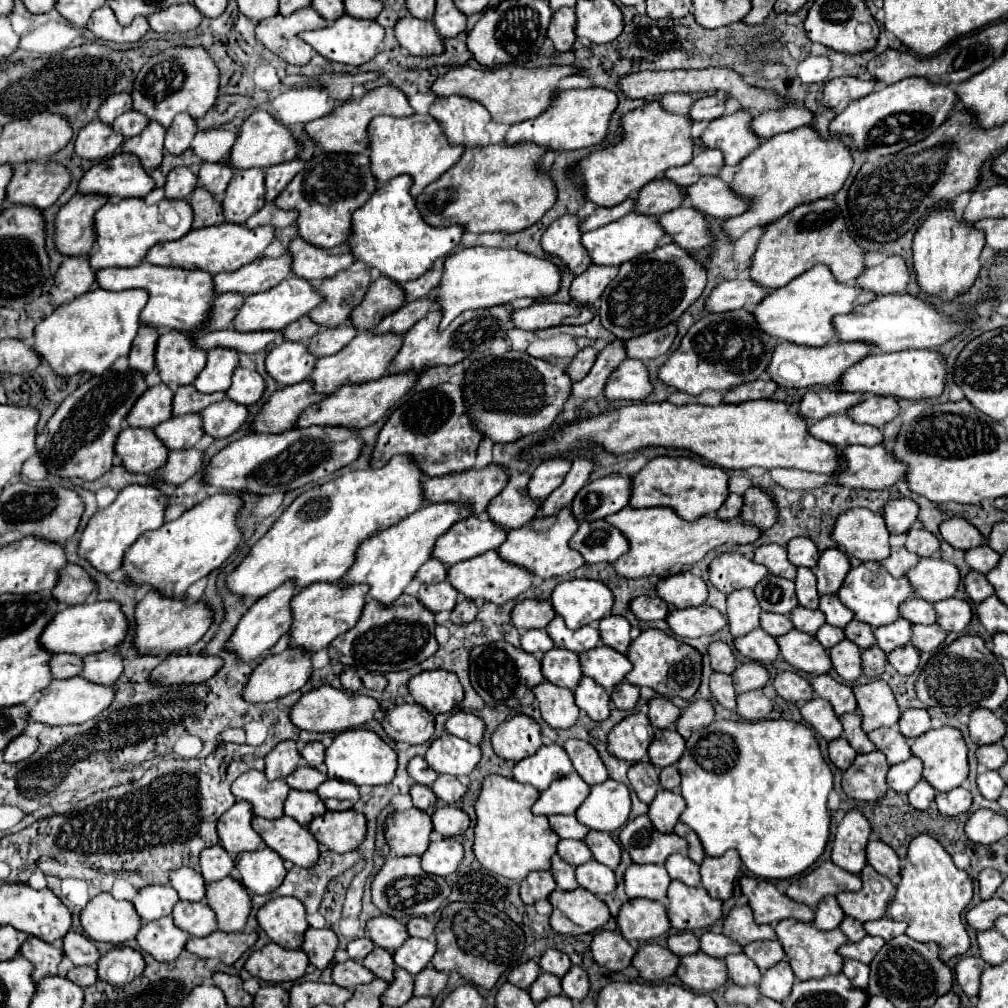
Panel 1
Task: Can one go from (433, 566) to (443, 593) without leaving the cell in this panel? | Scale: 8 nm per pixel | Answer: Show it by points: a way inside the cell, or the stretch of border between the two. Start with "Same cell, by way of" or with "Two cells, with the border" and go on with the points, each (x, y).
Two cells, with the border (422, 583), (437, 584), (440, 582), (445, 582), (447, 579)

